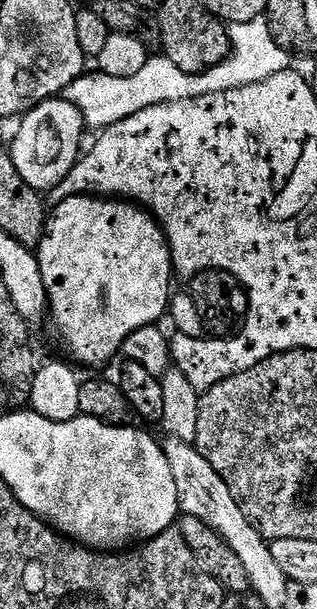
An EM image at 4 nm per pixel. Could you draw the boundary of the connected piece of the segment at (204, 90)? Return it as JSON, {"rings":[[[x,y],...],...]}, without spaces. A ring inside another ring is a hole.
{"rings":[[[260,17],[244,23],[232,23],[229,27],[231,46],[233,48],[225,61],[221,61],[208,71],[198,75],[189,73],[166,57],[148,58],[145,69],[134,77],[109,77],[102,73],[84,73],[78,83],[68,87],[65,95],[83,114],[88,128],[102,129],[112,127],[117,121],[125,121],[125,117],[133,117],[133,113],[141,113],[141,109],[149,109],[153,105],[172,103],[182,99],[205,97],[209,93],[225,93],[229,89],[237,89],[245,85],[253,85],[257,81],[265,81],[265,77],[273,77],[273,73],[281,73],[292,66],[292,56],[275,40],[271,32],[270,22]]]}

